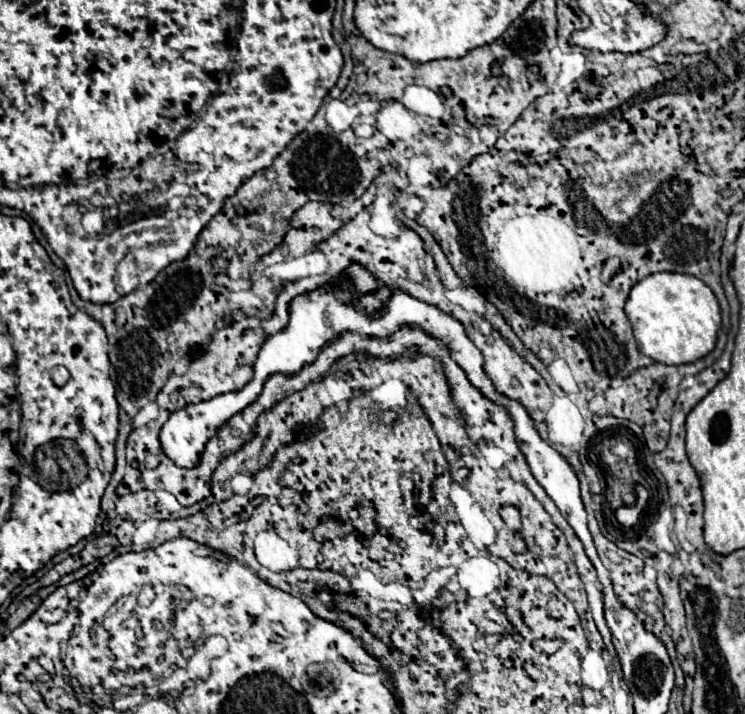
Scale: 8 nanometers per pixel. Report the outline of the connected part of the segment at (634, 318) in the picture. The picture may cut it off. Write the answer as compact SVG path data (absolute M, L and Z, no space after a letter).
M656 272L636 282L624 312L642 354L662 364L686 364L712 352L720 329L720 306L714 292L692 274Z

